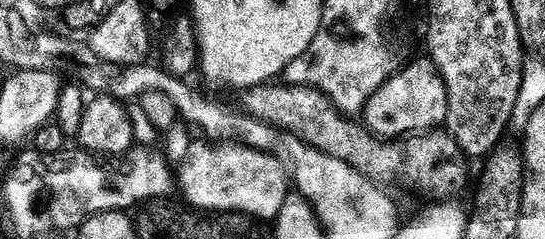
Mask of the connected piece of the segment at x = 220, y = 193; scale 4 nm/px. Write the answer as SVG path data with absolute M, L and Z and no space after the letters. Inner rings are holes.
M212 144L216 146L198 146L196 147L185 160L179 174L176 178L176 182L178 188L182 190L185 198L183 198L191 207L199 208L199 209L209 209L209 210L221 210L223 213L241 213L241 214L249 214L250 217L265 222L264 220L268 220L268 222L275 221L276 217L278 217L279 212L282 210L282 206L285 203L285 200L290 195L290 179L288 171L285 166L277 157L275 157L272 153L263 152L261 149L256 149L251 146L245 144Z

